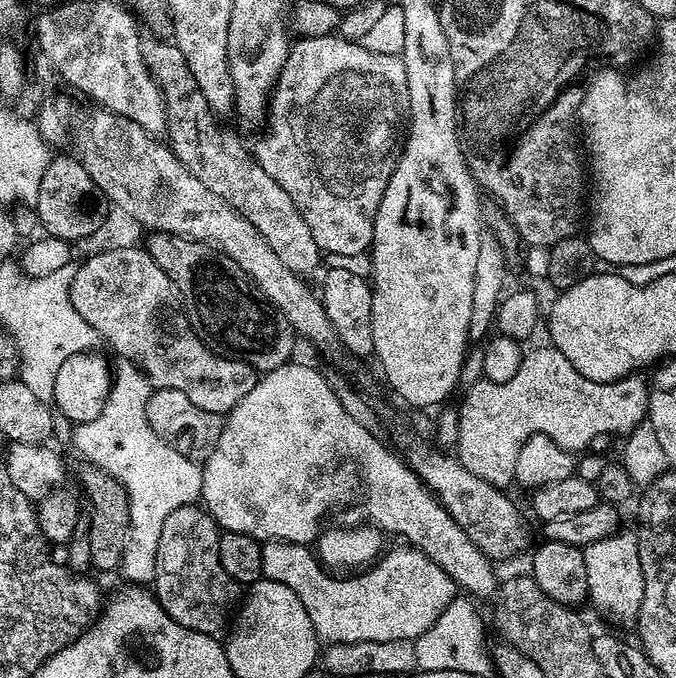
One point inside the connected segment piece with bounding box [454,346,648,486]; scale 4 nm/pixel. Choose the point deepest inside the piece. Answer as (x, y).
(547, 395)

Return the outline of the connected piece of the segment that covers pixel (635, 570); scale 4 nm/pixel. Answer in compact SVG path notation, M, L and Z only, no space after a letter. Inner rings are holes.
M617 530L614 535L598 538L582 549L588 575L587 595L620 616L635 617L644 597L644 575L638 554L638 536L635 531Z

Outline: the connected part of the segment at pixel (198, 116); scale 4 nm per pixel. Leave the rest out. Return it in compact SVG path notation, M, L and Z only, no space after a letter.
M149 43L144 47L144 54L148 58L160 56L156 64L154 60L154 72L170 113L167 126L167 131L172 132L170 148L194 177L214 194L218 194L219 198L224 198L234 211L246 218L264 236L271 250L282 258L283 265L288 266L293 274L312 282L316 279L319 281L325 275L326 268L322 263L320 247L306 218L298 210L290 194L286 194L286 190L282 190L282 186L278 186L278 182L274 182L274 178L266 174L266 170L258 166L243 168L240 165L239 148L223 140L222 132L216 125L217 117L203 97L202 90L196 84L188 65L184 63L179 49L174 44L168 44Z

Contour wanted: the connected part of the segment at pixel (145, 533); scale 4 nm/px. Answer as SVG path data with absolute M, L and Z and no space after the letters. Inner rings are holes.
M124 358L120 360L120 365L115 365L114 379L112 389L106 398L106 406L102 406L102 414L98 414L99 420L108 420L108 424L100 424L104 432L108 432L108 444L100 448L100 452L92 452L91 463L97 469L107 472L113 476L118 483L125 486L131 484L144 484L137 490L136 496L130 500L130 538L126 542L126 554L122 554L118 572L122 574L136 586L144 586L156 579L156 559L158 558L158 542L162 538L162 528L166 518L171 514L172 509L184 506L192 506L201 499L200 491L204 485L204 473L201 465L195 460L186 458L178 454L164 439L152 428L148 420L148 403L152 401L154 385L151 380L144 374L143 368L135 364L132 360ZM148 484L172 484L168 488L168 496L156 496L151 500L148 495L151 494L152 488Z

